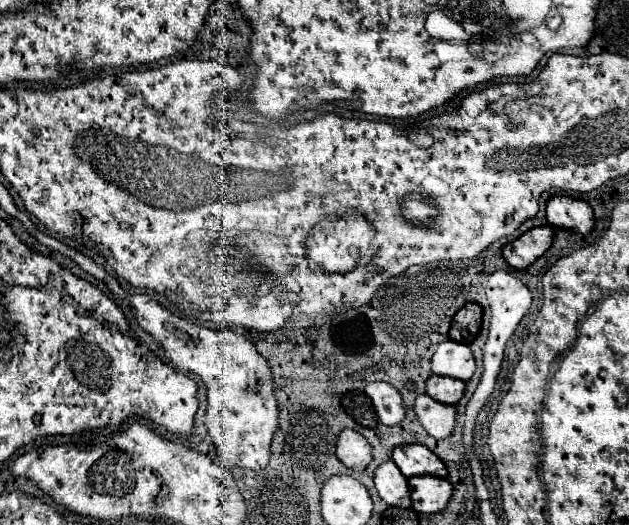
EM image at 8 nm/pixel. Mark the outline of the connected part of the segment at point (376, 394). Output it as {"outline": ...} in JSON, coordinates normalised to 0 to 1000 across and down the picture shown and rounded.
{"outline":[[[595,728],[595,731],[582,735],[582,750],[591,762],[601,800],[610,811],[630,811],[642,800],[645,773],[642,773],[636,747],[626,735],[620,735],[614,728]]]}

